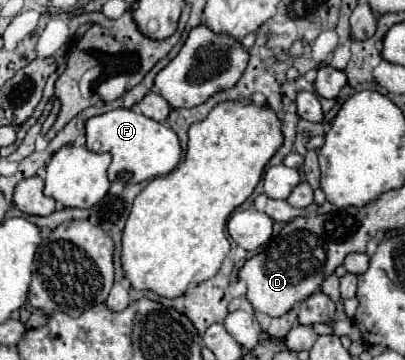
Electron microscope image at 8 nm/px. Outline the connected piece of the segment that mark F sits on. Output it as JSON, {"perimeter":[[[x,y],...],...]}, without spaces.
{"perimeter":[[[113,109],[109,113],[91,117],[85,123],[87,149],[95,153],[111,153],[111,165],[107,169],[109,181],[119,183],[141,183],[171,173],[179,159],[181,147],[175,131],[159,121],[145,117],[133,109]]]}

